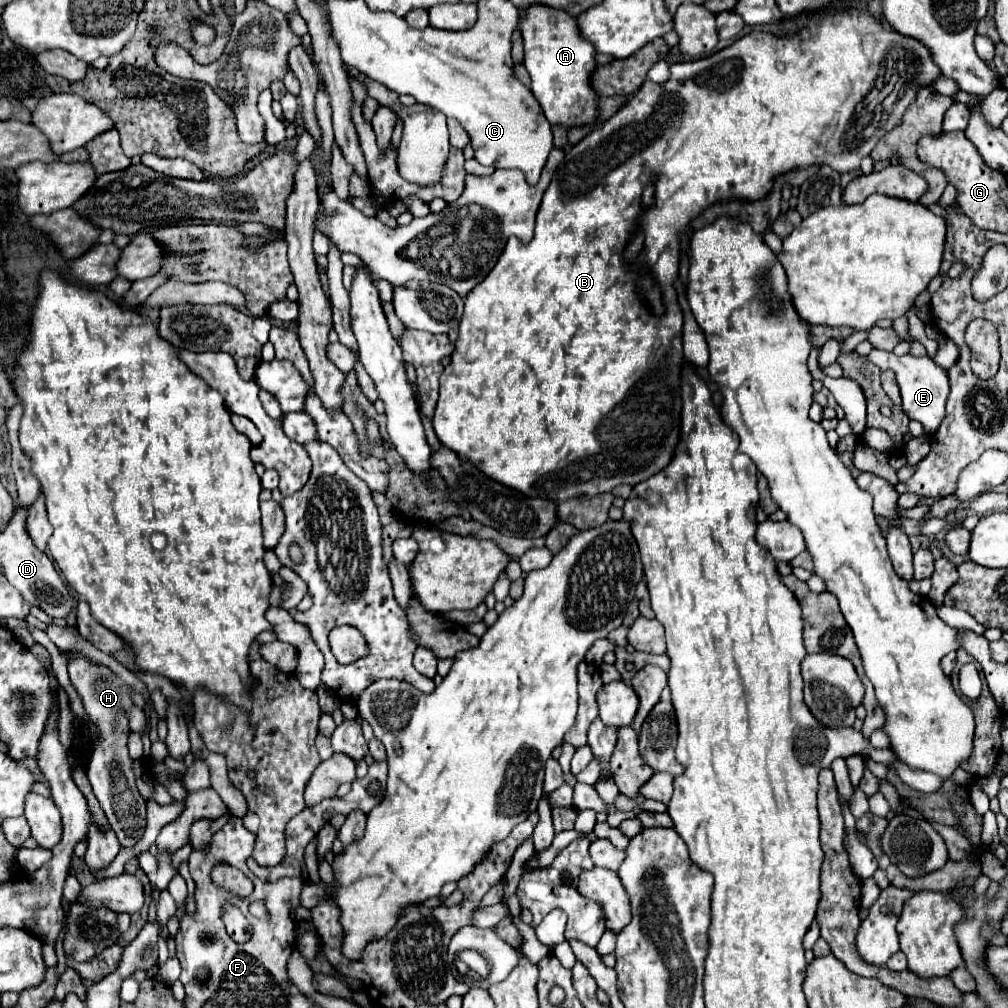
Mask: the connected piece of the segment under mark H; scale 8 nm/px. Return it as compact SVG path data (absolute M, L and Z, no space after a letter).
M70 650L68 658L68 674L74 690L82 698L86 718L90 724L98 728L98 736L92 738L90 756L88 756L88 780L92 790L112 826L122 846L132 846L136 840L142 838L146 828L146 800L140 796L136 778L144 774L144 760L132 760L128 754L128 710L134 708L134 700L130 696L130 686L122 682L108 666L94 664L88 660L80 650Z

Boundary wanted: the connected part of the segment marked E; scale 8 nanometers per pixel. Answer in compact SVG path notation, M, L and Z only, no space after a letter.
M872 350L868 354L868 360L880 368L890 368L896 374L898 386L900 386L900 394L902 394L902 408L906 412L906 416L910 420L916 420L924 426L926 434L934 434L934 430L940 426L942 418L944 418L944 404L950 392L950 384L946 378L946 370L940 368L938 364L934 364L932 358L924 356L924 358L916 358L916 356L896 356L896 354L888 354L888 352L880 352L880 350Z

